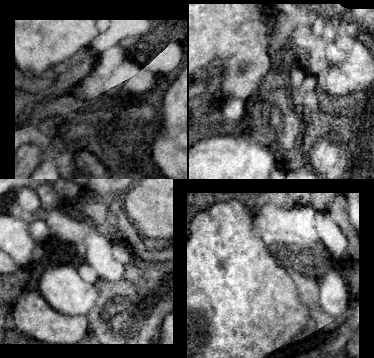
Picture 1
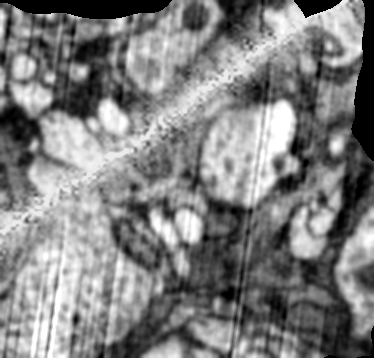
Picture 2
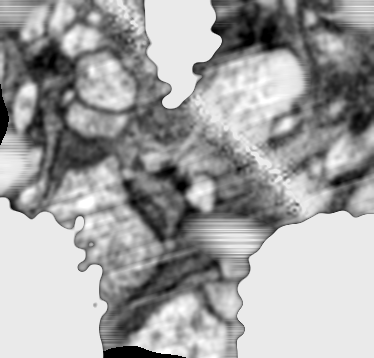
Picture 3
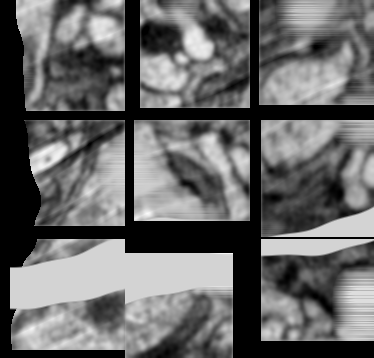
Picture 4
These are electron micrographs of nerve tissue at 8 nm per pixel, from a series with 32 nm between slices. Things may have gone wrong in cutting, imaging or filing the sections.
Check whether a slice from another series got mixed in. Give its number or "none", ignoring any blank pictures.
none

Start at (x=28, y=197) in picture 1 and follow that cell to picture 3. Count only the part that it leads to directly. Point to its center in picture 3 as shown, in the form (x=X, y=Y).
(x=62, y=16)

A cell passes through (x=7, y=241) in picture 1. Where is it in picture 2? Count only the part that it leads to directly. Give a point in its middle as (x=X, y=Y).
(x=31, y=99)

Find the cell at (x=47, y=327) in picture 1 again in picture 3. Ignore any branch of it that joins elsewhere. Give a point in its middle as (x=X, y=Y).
(x=89, y=124)

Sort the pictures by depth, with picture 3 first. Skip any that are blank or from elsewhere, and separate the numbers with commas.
3, 2, 4, 1

